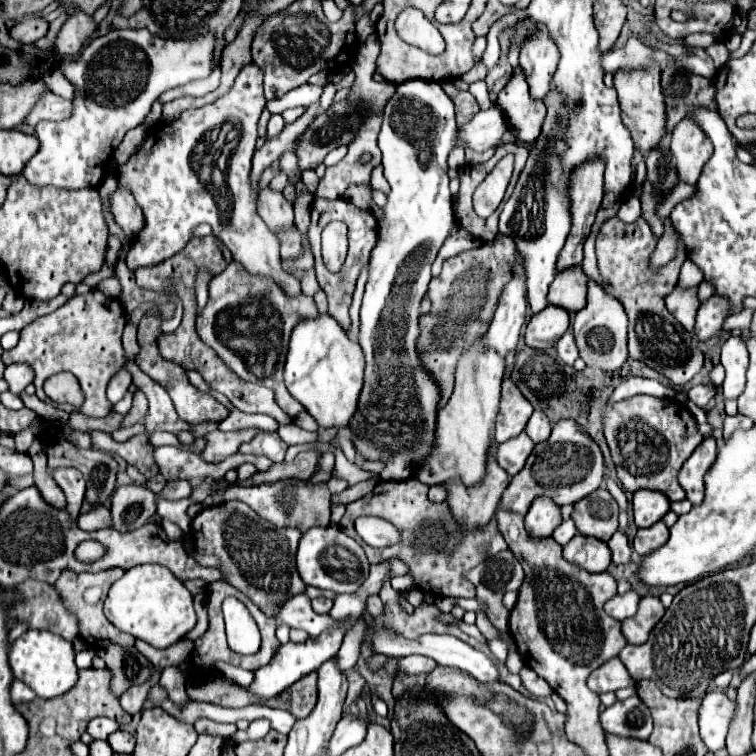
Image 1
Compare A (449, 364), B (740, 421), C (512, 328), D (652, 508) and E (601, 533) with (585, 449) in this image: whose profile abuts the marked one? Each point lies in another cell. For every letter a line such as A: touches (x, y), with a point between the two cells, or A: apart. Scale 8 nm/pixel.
A: apart
B: apart
C: apart
D: apart
E: touches (587, 495)

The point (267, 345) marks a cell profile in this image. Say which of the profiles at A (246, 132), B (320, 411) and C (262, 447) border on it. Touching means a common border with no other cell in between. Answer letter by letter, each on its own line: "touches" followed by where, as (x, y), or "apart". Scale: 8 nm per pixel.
A: touches (268, 278)
B: touches (285, 360)
C: apart

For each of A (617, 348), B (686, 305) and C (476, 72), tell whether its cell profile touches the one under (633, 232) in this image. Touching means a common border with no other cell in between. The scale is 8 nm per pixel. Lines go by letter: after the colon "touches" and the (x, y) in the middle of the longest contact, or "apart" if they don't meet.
A: touches (626, 317)
B: touches (673, 314)
C: apart

